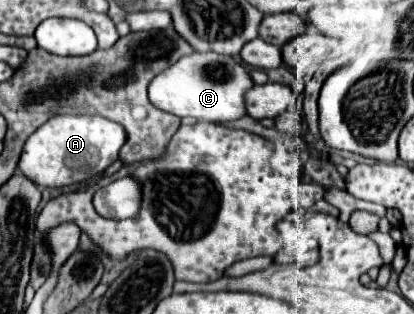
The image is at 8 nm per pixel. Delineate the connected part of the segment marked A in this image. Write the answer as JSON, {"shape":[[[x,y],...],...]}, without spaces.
{"shape":[[[59,114],[39,126],[25,142],[19,170],[41,188],[61,188],[87,180],[109,168],[125,144],[125,128],[103,116]]]}

